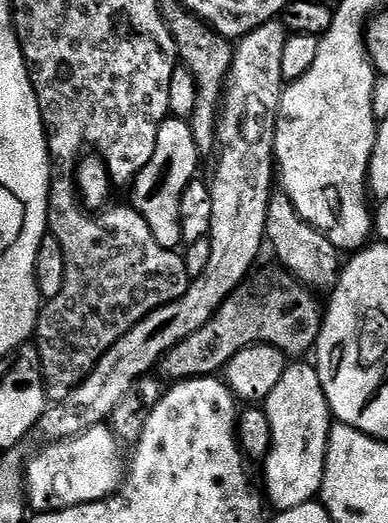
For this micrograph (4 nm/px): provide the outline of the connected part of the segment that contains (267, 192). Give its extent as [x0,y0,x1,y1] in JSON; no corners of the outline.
[37,19,289,442]

